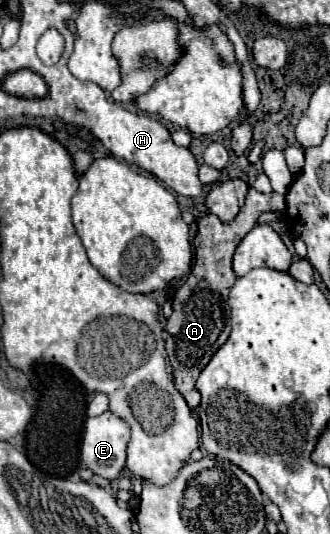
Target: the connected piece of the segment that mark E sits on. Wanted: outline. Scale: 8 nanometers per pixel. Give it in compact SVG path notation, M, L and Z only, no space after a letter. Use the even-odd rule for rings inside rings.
M105 411L89 417L81 443L81 461L105 479L117 479L125 467L125 449L129 443L129 423Z

